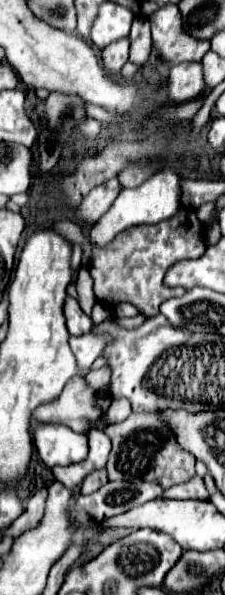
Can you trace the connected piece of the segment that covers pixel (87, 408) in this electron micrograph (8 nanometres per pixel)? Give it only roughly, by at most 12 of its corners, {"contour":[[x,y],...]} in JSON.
{"contour":[[83,376],[59,398],[37,406],[37,422],[61,422],[89,434],[107,410]]}

